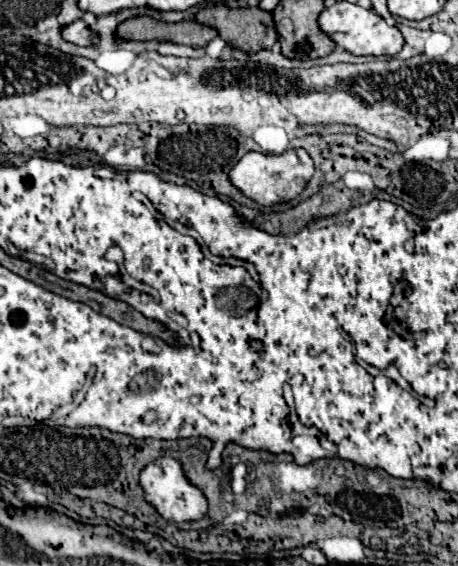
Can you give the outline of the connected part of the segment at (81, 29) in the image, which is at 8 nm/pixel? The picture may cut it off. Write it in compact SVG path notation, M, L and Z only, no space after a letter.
M82 19L72 21L70 25L62 27L62 39L80 47L86 47L88 43L92 43L92 31L88 31L88 25Z

